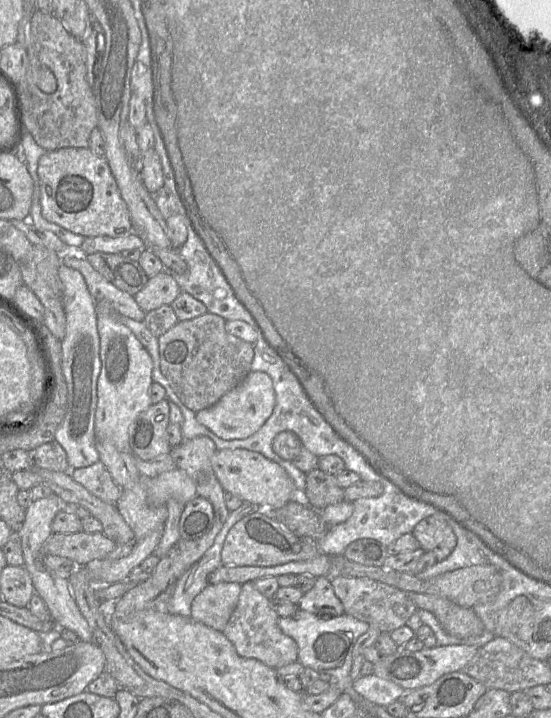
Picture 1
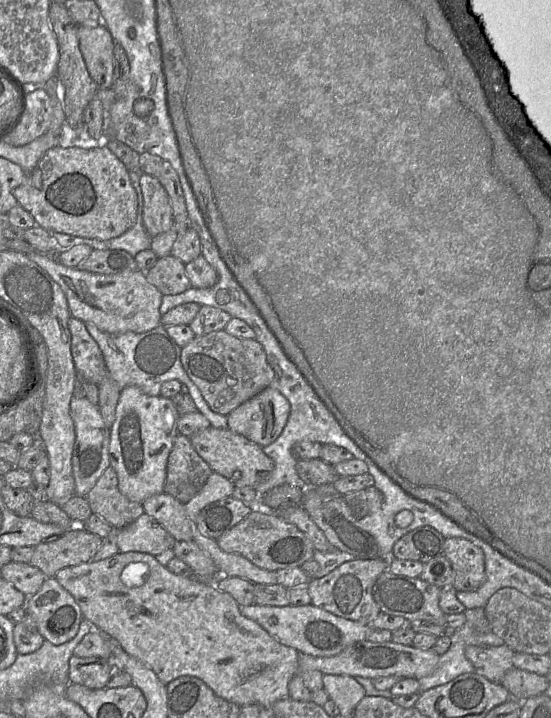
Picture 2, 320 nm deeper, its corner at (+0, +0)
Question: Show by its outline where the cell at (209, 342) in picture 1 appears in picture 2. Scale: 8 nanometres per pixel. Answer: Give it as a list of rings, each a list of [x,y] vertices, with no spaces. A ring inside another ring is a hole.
[[[220,330],[196,336],[181,348],[181,363],[210,409],[228,416],[238,406],[270,387],[274,371],[262,345],[254,338],[239,338]]]

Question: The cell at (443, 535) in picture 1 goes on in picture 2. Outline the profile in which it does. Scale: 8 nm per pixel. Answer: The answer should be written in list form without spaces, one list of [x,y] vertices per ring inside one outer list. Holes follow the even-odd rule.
[[[446,538],[443,543],[442,555],[451,563],[454,571],[453,588],[456,591],[476,591],[486,580],[483,551],[464,538]]]

